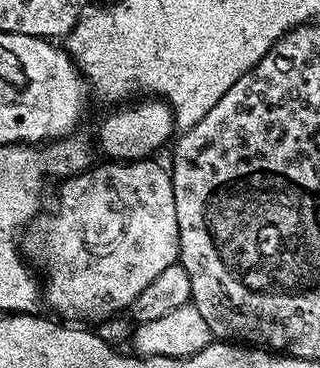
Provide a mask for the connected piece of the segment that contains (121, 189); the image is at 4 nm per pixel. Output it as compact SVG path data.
M147 159L144 161L115 161L111 160L110 165L98 165L87 167L82 173L75 177L65 178L58 189L58 206L54 213L39 212L38 216L26 226L20 237L20 252L27 262L44 278L44 305L55 309L59 318L70 323L90 323L86 321L102 321L113 313L129 310L132 299L160 275L168 267L172 267L178 261L178 244L180 243L180 227L176 227L176 195L172 191L172 179L170 178L167 166L157 165L157 160Z

